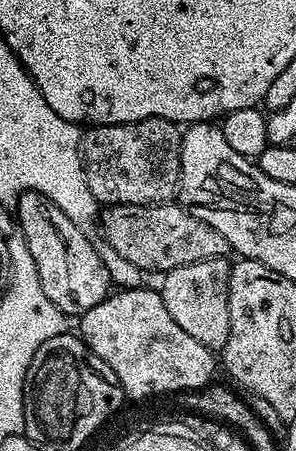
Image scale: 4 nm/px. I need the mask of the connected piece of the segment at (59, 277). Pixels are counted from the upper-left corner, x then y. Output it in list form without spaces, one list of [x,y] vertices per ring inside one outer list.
[[[22,192],[17,201],[17,228],[29,254],[37,266],[37,278],[45,298],[49,298],[56,313],[78,318],[85,315],[97,302],[112,291],[113,285],[105,262],[101,262],[98,247],[86,236],[84,229],[65,218],[56,204],[36,192]]]

